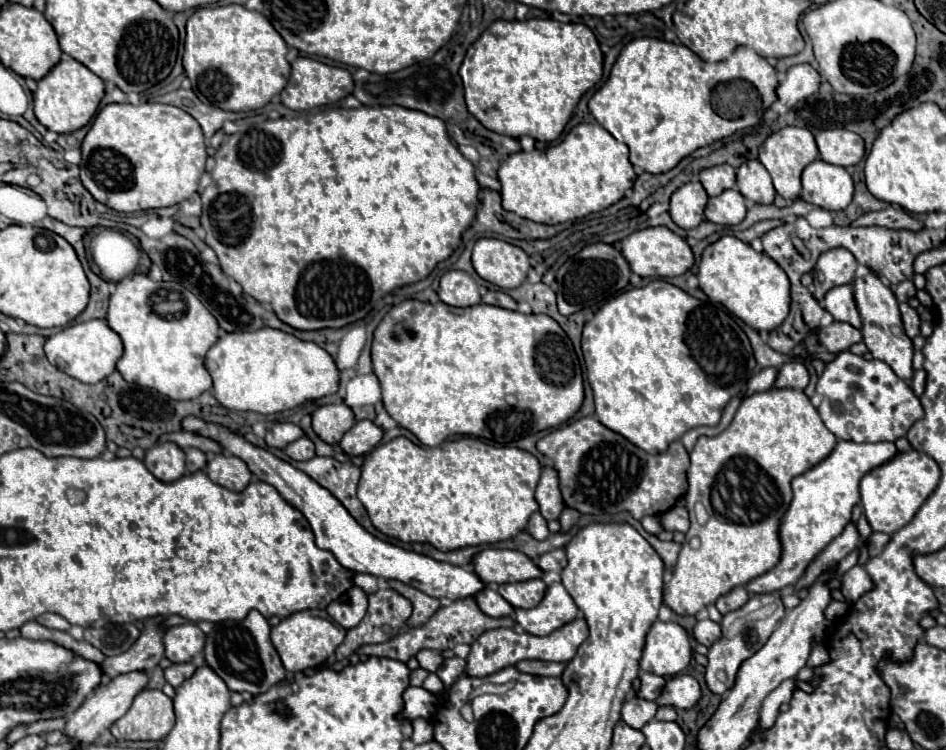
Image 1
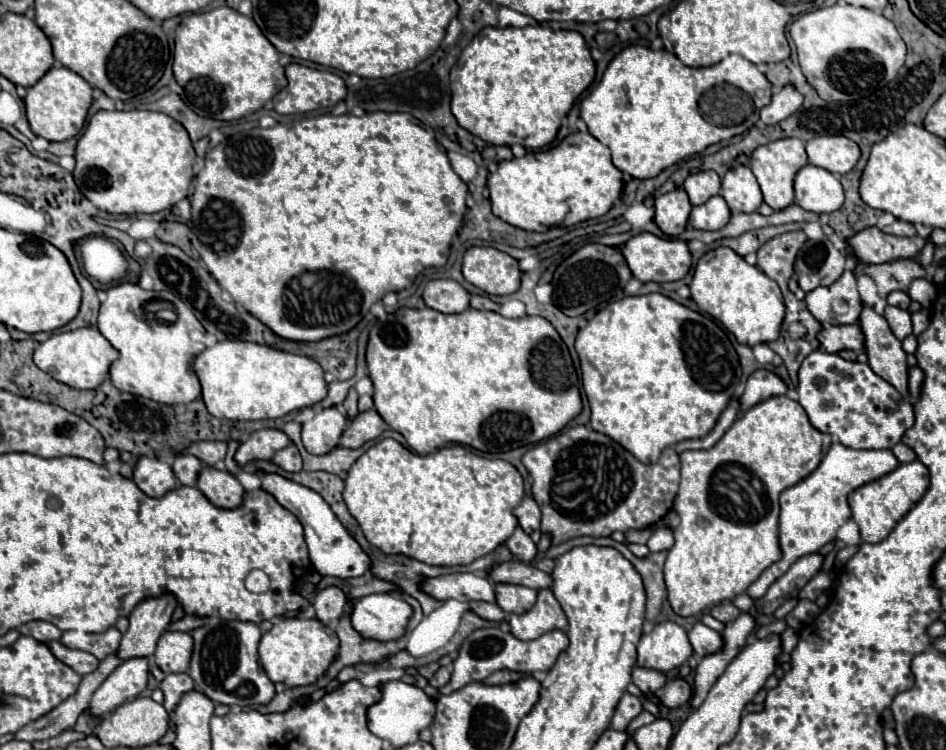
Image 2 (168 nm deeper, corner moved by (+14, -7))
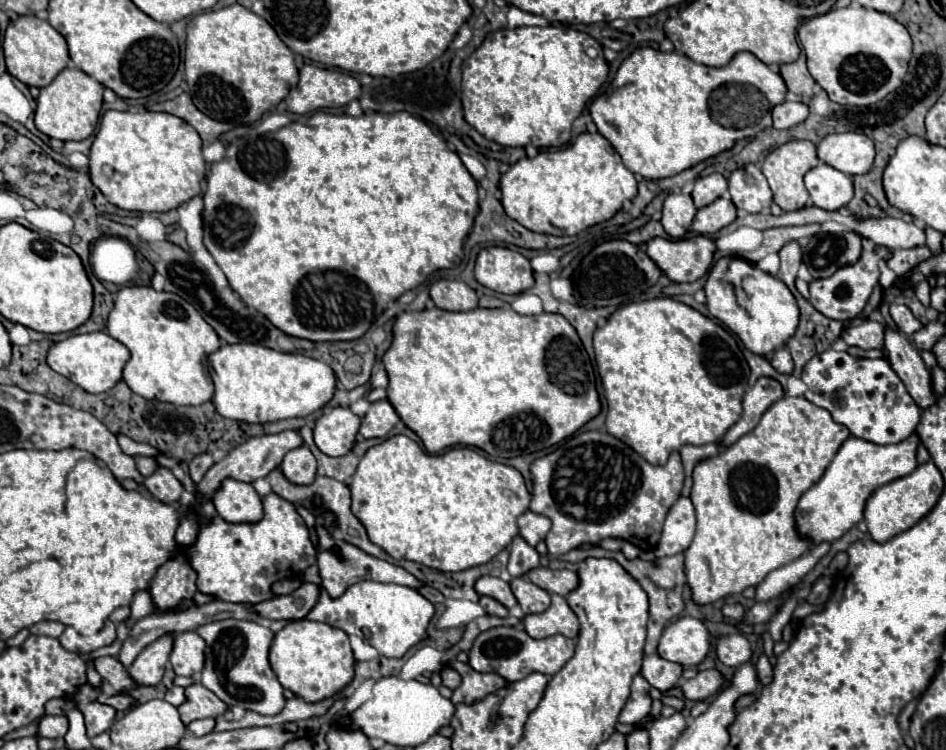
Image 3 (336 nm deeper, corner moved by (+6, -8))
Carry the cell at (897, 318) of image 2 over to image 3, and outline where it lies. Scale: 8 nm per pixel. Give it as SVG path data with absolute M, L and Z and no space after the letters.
M893 303L893 305L889 307L889 313L891 313L893 321L897 323L899 331L903 331L907 337L911 337L915 331L919 331L919 329L923 327L923 325L913 317L913 313L911 313L911 309L909 309L907 305L897 305L897 303Z

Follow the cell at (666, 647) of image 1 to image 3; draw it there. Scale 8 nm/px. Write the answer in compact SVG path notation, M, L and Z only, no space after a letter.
M679 617L661 635L659 655L683 667L699 665L709 653L709 631L703 621L693 617Z

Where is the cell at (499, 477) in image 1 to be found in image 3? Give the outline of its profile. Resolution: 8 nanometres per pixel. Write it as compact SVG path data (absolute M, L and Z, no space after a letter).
M393 435L393 437L385 439L383 443L371 447L359 461L349 487L351 487L351 501L353 501L351 511L363 523L371 543L379 545L385 553L389 553L397 561L407 559L407 561L415 561L415 563L421 563L421 565L427 565L427 567L433 567L439 571L463 571L463 569L477 567L477 565L491 561L499 551L503 551L515 539L515 535L519 533L517 517L529 509L529 501L531 501L525 481L517 469L513 469L509 465L501 465L501 463L485 457L477 449L468 446L455 446L445 450L445 453L441 453L441 455L429 455L413 439L409 439L405 435Z

